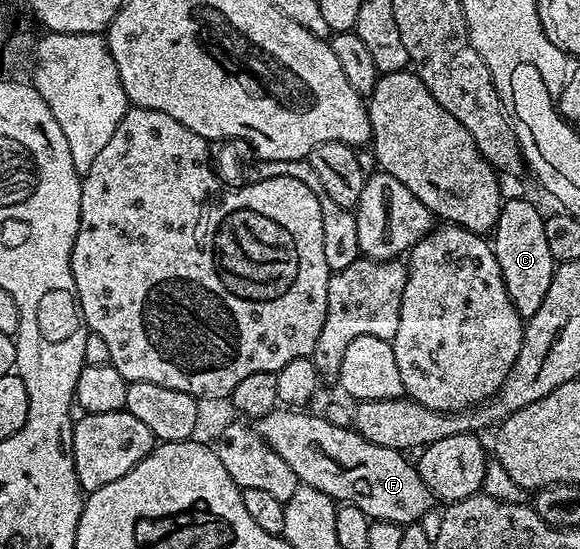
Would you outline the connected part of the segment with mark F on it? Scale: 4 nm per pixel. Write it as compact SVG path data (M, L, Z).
M278 407L255 421L258 436L295 471L301 485L323 491L323 495L338 503L346 501L373 521L390 521L404 527L425 519L435 502L435 494L423 483L416 464L408 461L402 450L379 447L379 443L363 439L356 429L344 429L328 421L325 415L309 412L313 411Z

